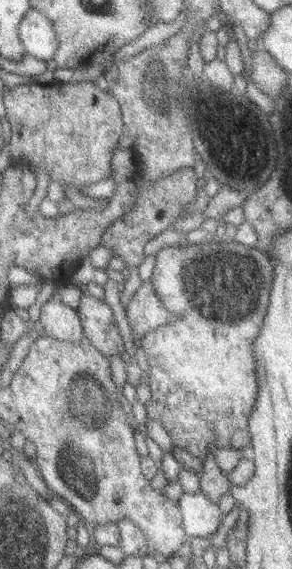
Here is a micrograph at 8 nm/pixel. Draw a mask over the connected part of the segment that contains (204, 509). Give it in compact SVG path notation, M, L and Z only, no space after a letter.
M201 490L193 494L182 493L176 506L186 538L213 536L223 518L218 506L210 502Z

